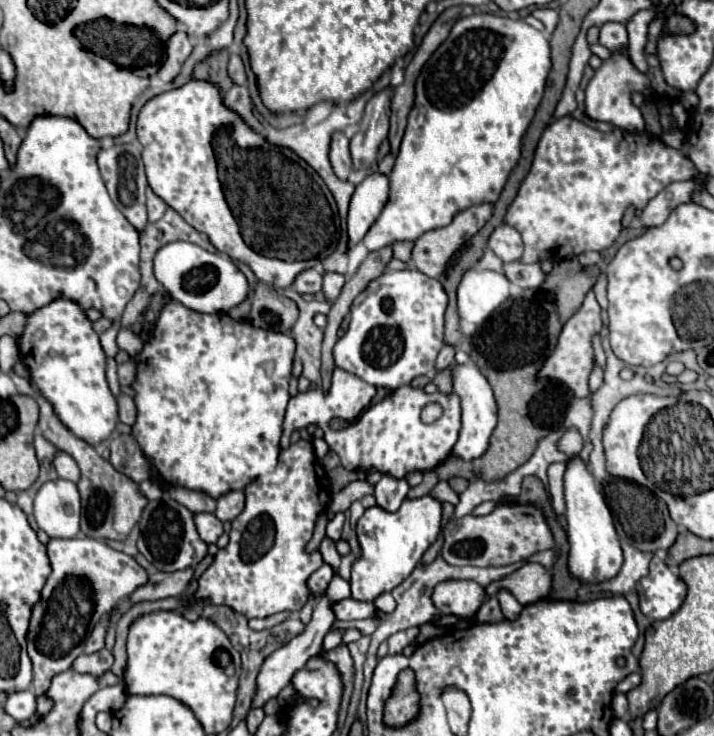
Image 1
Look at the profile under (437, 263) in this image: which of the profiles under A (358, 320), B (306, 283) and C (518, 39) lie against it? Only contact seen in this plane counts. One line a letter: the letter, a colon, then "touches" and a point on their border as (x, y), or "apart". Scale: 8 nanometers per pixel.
A: touches (424, 273)
B: apart
C: touches (453, 217)

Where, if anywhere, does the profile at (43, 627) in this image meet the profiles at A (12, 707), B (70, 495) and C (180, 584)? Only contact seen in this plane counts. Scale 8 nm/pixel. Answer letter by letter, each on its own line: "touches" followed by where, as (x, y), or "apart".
A: touches (34, 692)
B: touches (65, 538)
C: touches (140, 586)

